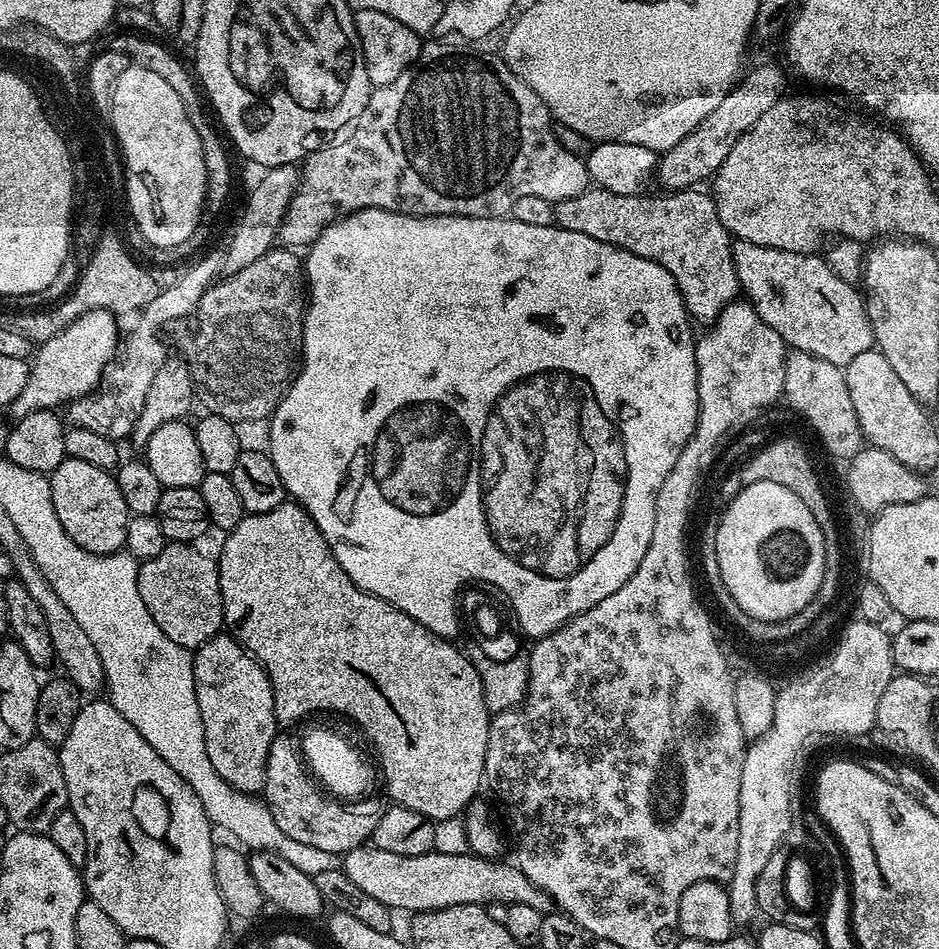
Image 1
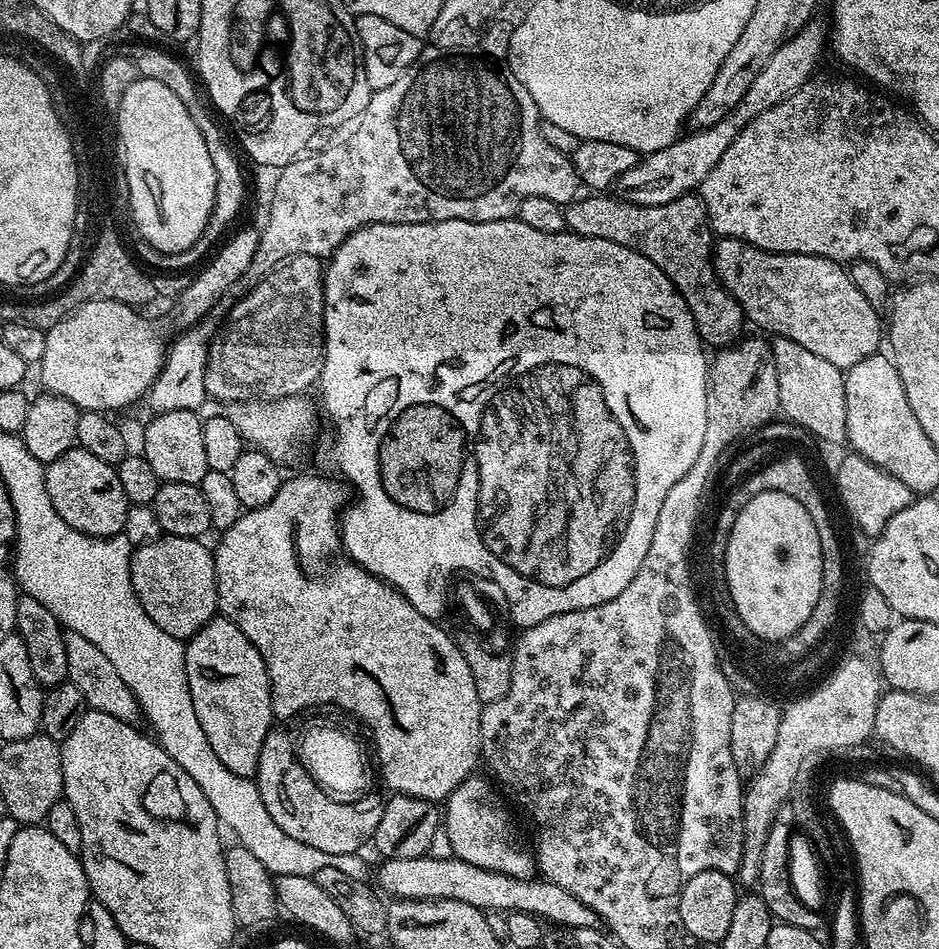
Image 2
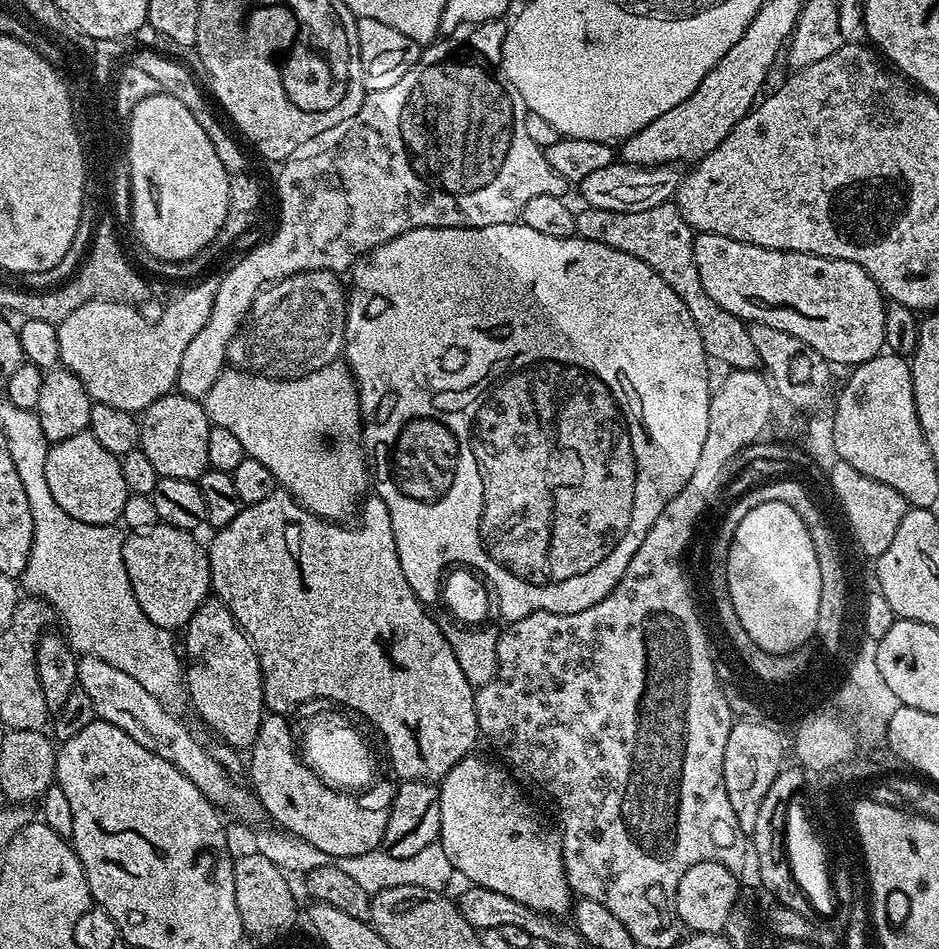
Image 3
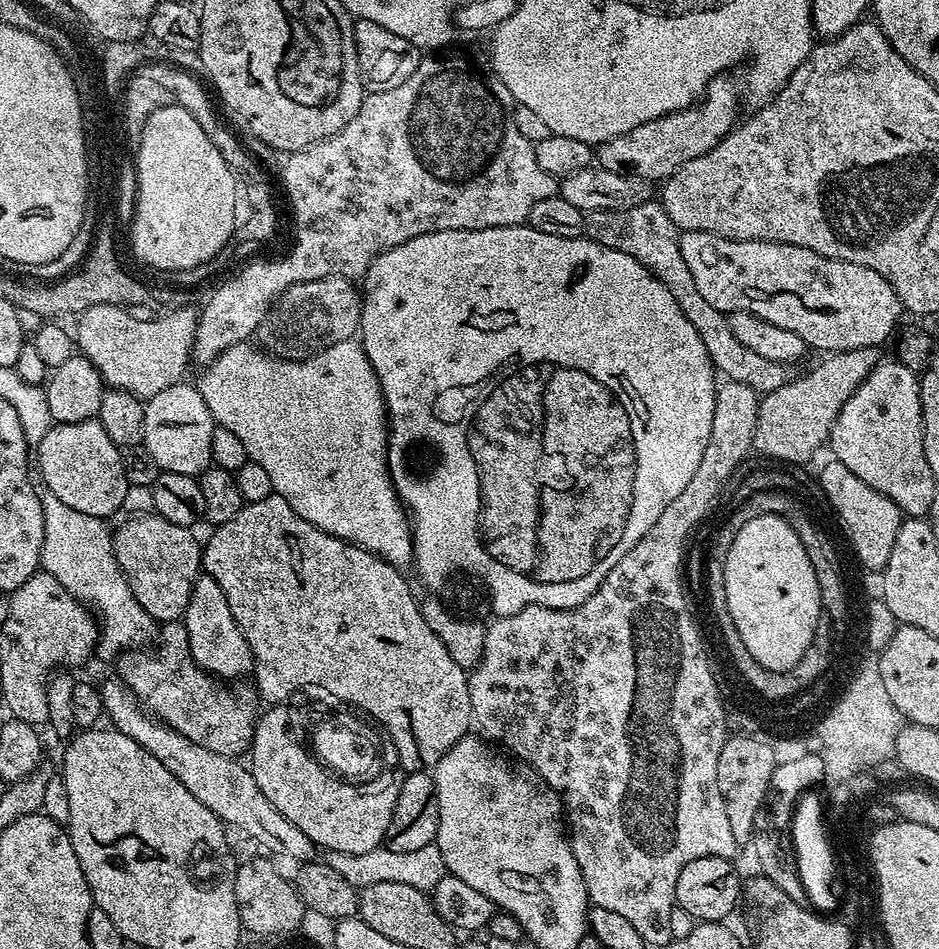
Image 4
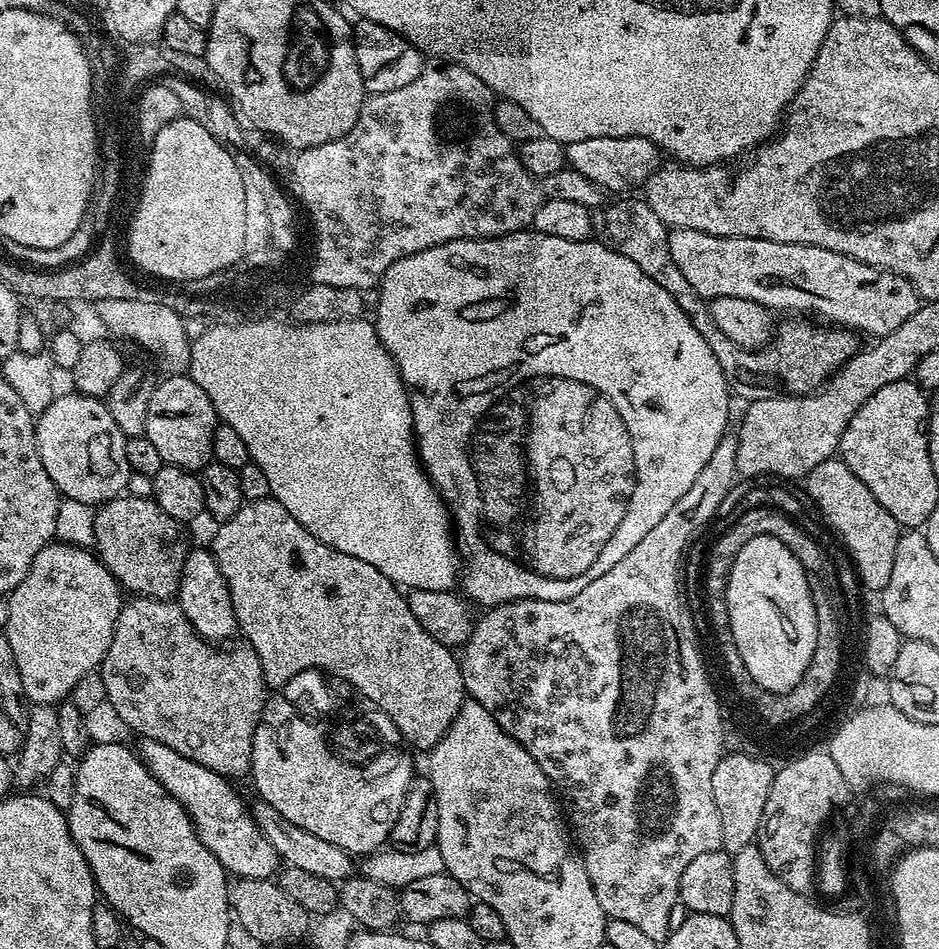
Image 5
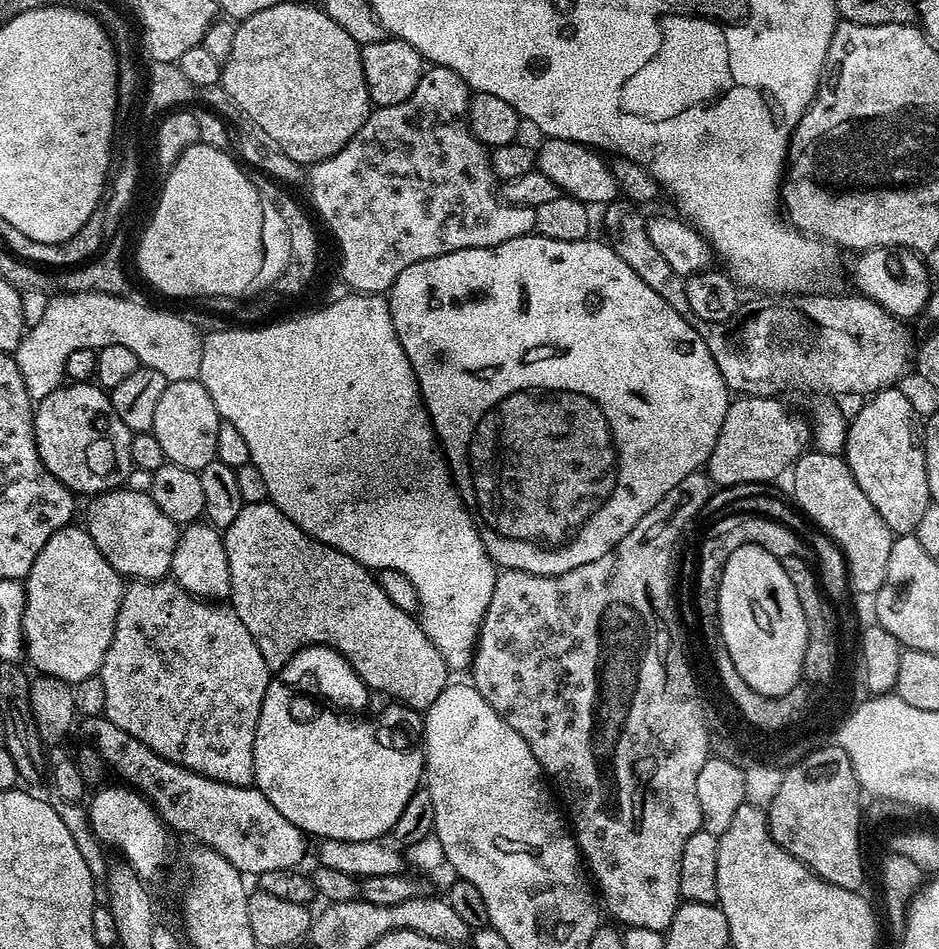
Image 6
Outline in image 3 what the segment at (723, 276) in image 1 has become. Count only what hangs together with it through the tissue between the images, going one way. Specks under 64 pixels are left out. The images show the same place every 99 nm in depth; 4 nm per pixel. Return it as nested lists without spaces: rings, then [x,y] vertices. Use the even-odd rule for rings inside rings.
[[[675,203],[659,204],[650,210],[638,210],[637,212],[598,210],[587,206],[581,207],[581,209],[576,212],[577,236],[590,242],[605,244],[614,250],[622,250],[626,254],[634,254],[634,258],[649,264],[660,275],[662,282],[666,282],[666,286],[670,286],[670,290],[674,290],[674,294],[678,294],[678,298],[682,298],[682,302],[686,302],[686,310],[690,310],[690,318],[694,318],[694,322],[700,322],[698,326],[708,328],[708,330],[714,330],[714,328],[722,330],[724,328],[724,336],[702,336],[710,344],[710,346],[704,347],[710,348],[710,350],[704,350],[705,356],[708,357],[714,352],[714,362],[720,366],[723,366],[725,362],[732,362],[732,370],[750,369],[755,371],[761,365],[758,350],[754,350],[754,345],[750,343],[747,327],[737,316],[730,314],[730,310],[722,310],[722,306],[718,306],[718,302],[714,302],[714,298],[710,298],[710,294],[706,294],[706,290],[702,290],[702,282],[698,278],[698,266],[694,266],[694,246],[692,245],[694,230],[682,218]]]

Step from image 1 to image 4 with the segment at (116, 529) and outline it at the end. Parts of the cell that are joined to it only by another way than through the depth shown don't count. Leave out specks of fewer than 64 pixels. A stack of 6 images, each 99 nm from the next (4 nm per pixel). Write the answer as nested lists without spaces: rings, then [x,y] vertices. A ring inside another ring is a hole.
[[[99,419],[79,420],[69,424],[53,423],[47,434],[35,445],[34,456],[40,459],[40,476],[44,479],[43,487],[58,498],[58,502],[66,502],[70,510],[82,510],[82,514],[94,514],[101,518],[109,518],[119,513],[123,506],[123,495],[126,494],[129,482],[122,470],[122,448],[111,440],[110,435],[100,424]]]

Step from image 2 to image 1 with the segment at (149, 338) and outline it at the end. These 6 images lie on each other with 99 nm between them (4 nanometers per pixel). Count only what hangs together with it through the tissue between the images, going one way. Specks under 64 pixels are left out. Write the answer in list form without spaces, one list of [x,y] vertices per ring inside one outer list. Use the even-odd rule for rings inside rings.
[[[88,311],[75,319],[66,330],[43,341],[29,367],[22,394],[18,394],[6,406],[9,421],[16,423],[37,410],[55,409],[77,398],[91,395],[101,385],[119,349],[120,332],[118,334],[116,320],[117,317],[108,311]]]

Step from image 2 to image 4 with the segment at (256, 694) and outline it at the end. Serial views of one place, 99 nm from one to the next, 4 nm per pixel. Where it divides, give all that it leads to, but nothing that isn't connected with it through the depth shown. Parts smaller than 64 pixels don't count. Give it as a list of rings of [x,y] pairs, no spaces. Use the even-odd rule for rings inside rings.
[[[207,574],[196,577],[194,590],[190,594],[190,602],[182,617],[186,630],[188,649],[194,662],[204,672],[210,673],[225,682],[236,682],[252,670],[252,651],[234,622],[234,614],[230,614],[230,602],[226,602],[226,594],[222,594],[222,586],[214,582]]]

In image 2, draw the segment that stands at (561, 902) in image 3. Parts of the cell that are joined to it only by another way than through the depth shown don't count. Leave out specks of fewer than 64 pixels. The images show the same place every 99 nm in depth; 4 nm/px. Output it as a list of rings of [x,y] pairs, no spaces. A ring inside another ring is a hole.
[[[473,774],[449,794],[443,805],[442,827],[450,836],[452,855],[457,860],[470,862],[470,866],[485,868],[487,872],[500,872],[504,876],[517,878],[531,877],[531,872],[534,872],[533,853],[516,848],[512,828],[508,825],[508,812],[500,805],[501,797],[497,789],[489,784],[480,774]]]

